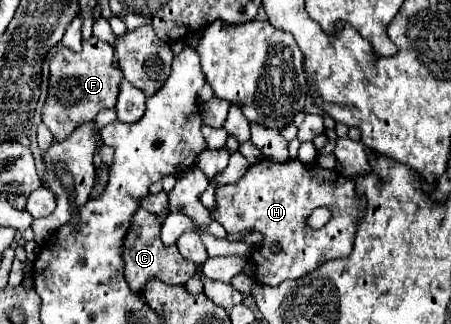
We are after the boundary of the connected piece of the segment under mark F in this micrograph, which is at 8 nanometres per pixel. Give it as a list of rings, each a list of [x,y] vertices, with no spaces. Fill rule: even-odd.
[[[90,37],[82,43],[80,53],[72,53],[68,47],[60,47],[50,59],[50,81],[48,97],[42,109],[42,121],[48,125],[56,141],[64,141],[78,125],[92,121],[98,111],[108,109],[116,103],[118,83],[122,73],[118,67],[112,67],[114,49],[98,37]]]

